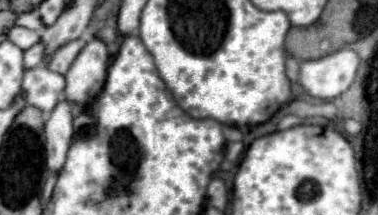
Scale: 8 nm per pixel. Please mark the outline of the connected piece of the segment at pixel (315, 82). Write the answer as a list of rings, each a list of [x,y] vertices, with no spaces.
[[[340,49],[324,59],[302,61],[300,85],[310,97],[332,101],[346,93],[356,79],[360,57],[352,49]]]

